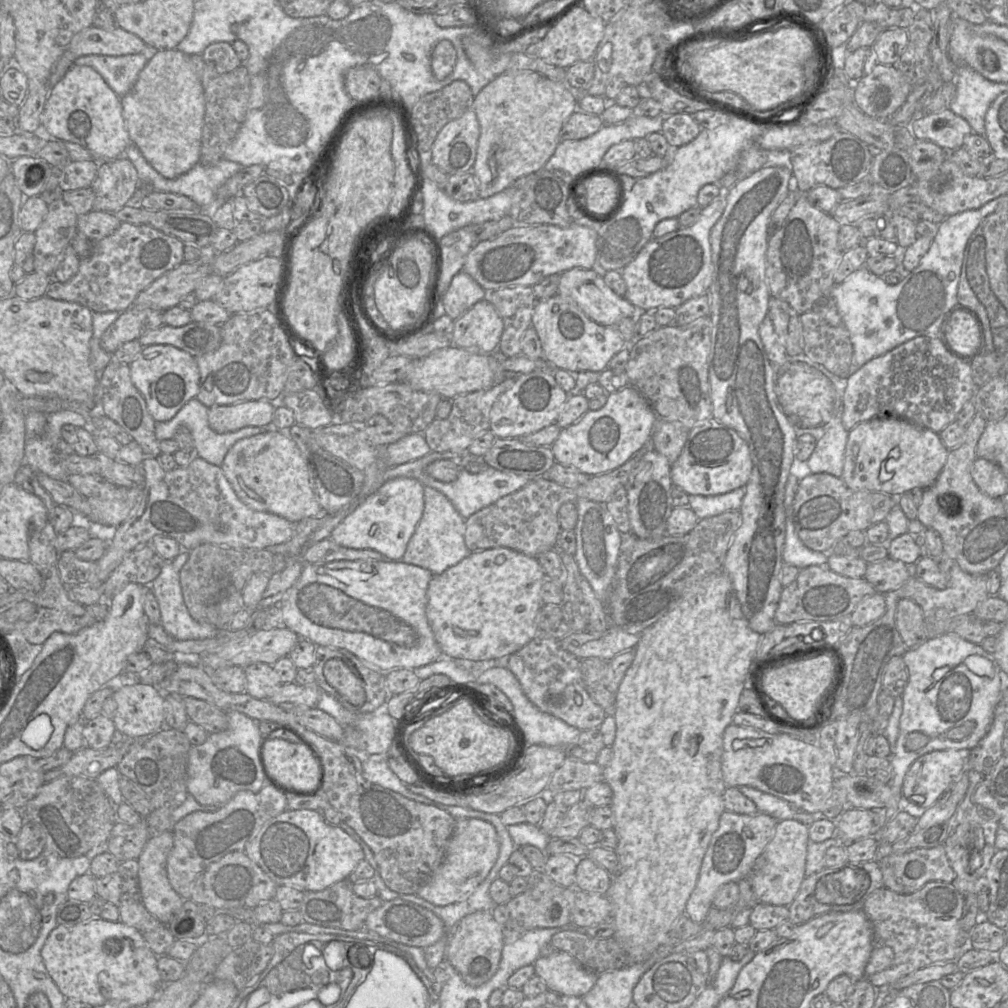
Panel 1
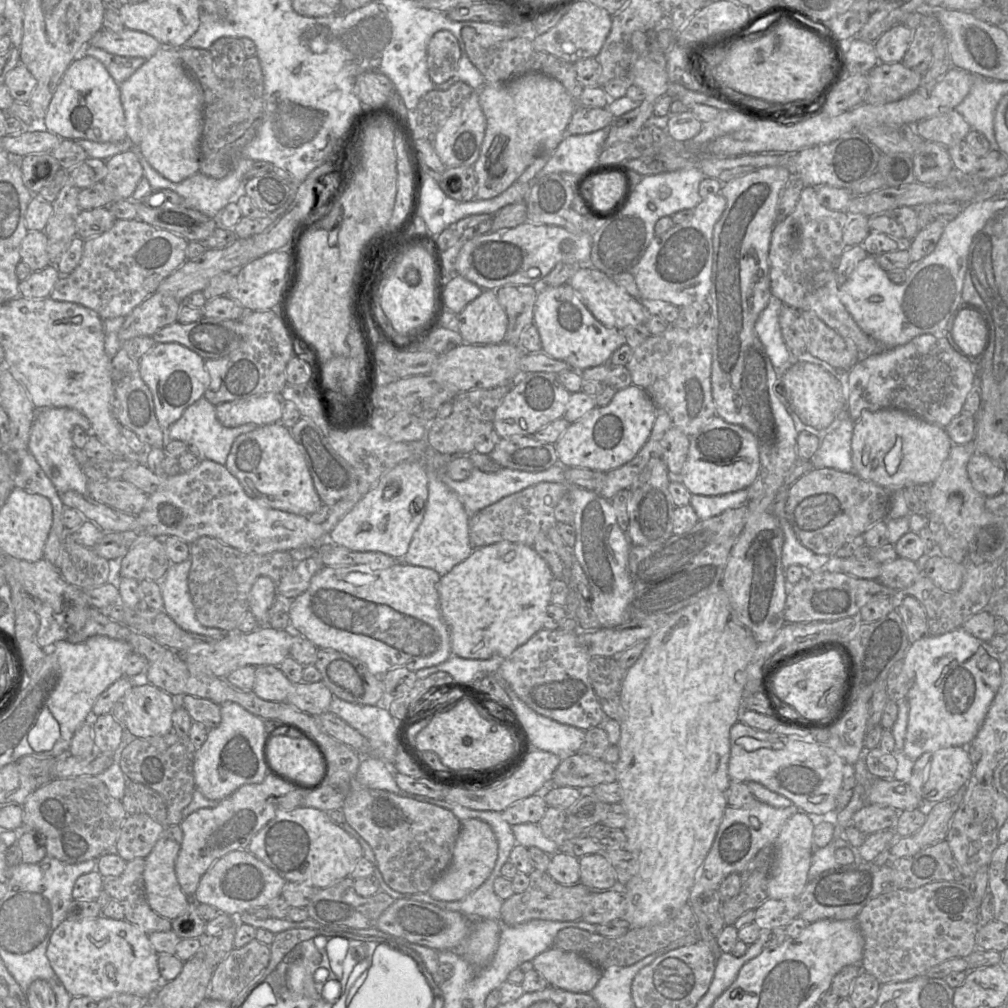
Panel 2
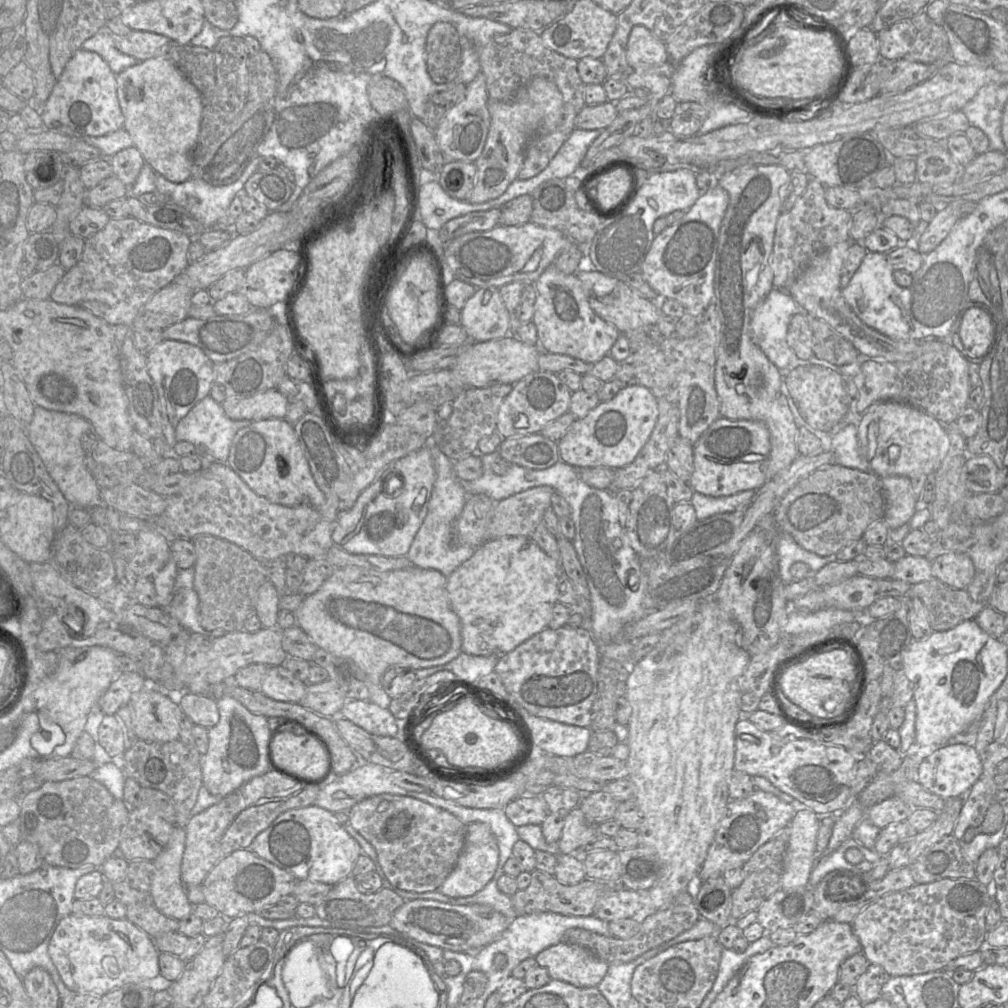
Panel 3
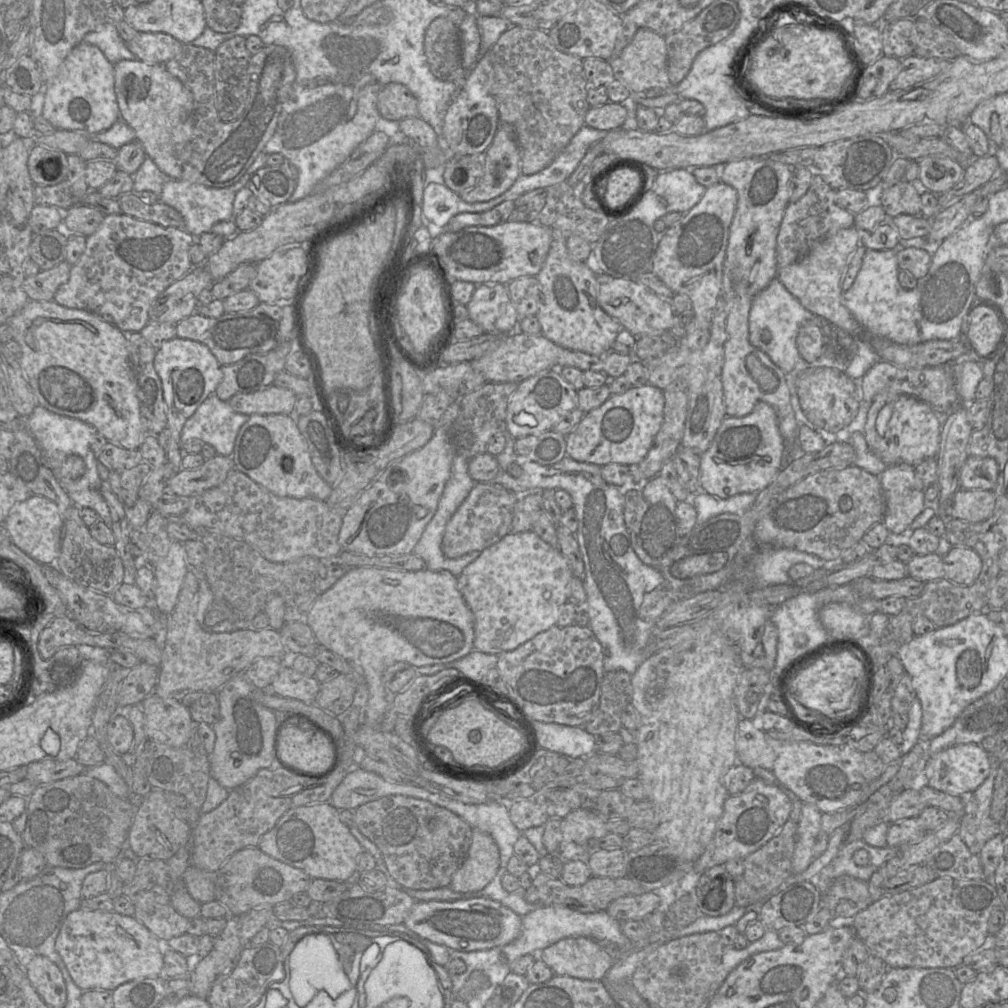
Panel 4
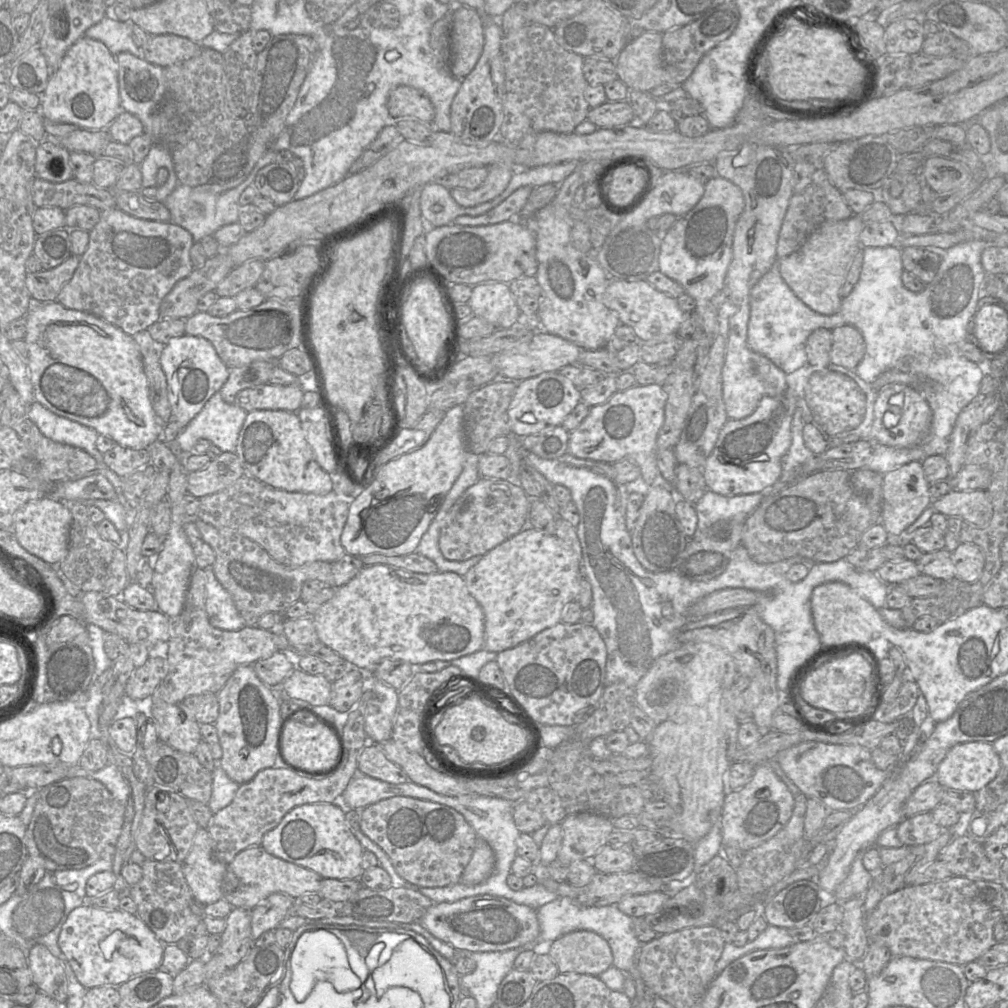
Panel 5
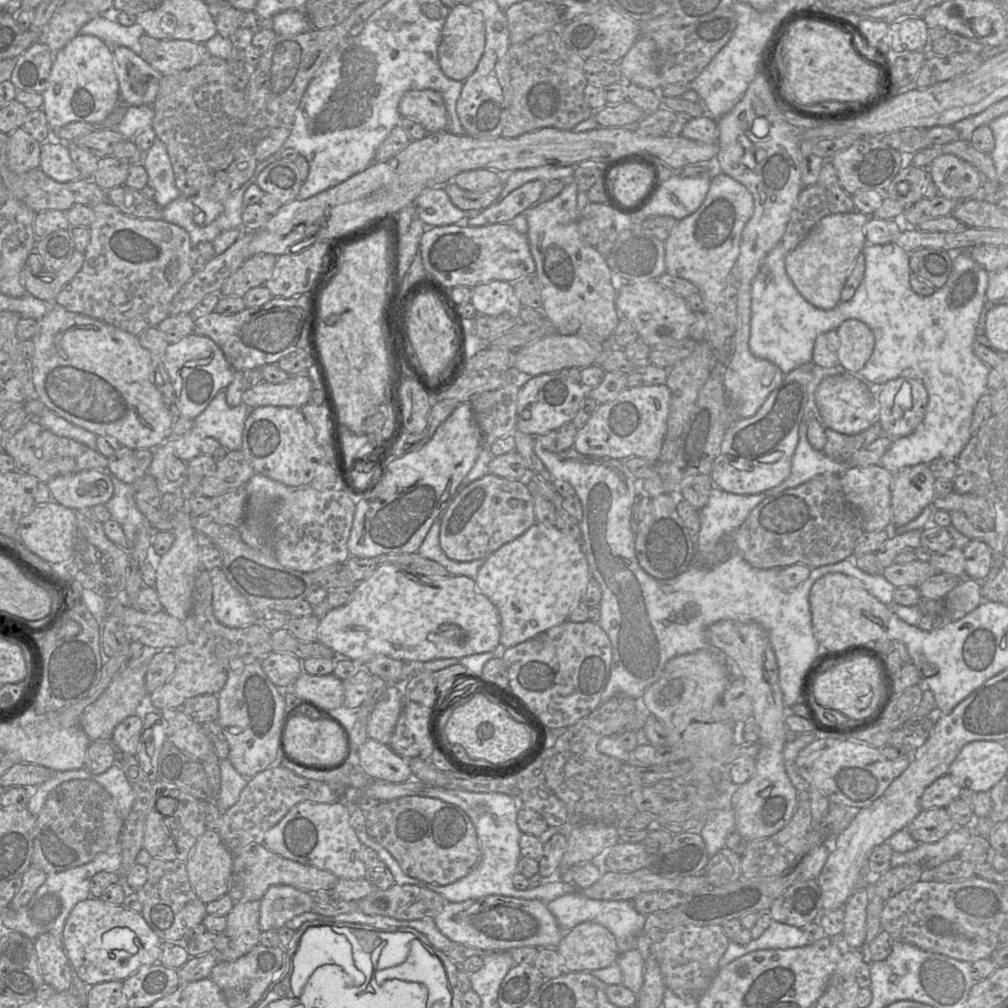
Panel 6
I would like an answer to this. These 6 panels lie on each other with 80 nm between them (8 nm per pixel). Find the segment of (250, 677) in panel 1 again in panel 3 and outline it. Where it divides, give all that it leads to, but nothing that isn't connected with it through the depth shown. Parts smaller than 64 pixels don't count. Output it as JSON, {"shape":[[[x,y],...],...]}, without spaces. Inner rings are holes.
{"shape":[[[284,665],[270,666],[261,686],[261,692],[281,702],[299,703],[307,688],[306,682],[297,679]]]}

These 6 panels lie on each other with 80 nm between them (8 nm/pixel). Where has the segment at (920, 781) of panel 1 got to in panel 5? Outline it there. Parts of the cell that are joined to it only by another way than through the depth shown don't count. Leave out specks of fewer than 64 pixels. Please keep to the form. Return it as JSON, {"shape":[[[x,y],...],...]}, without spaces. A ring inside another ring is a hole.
{"shape":[[[966,742],[947,752],[934,778],[943,788],[974,793],[992,782],[1000,768],[991,743]]]}

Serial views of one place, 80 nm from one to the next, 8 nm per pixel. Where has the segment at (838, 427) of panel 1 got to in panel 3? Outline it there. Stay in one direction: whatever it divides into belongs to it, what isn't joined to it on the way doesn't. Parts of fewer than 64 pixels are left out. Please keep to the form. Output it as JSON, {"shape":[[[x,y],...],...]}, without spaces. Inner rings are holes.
{"shape":[[[849,424],[836,432],[832,437],[829,450],[834,453],[835,464],[868,472],[869,462],[860,454],[857,426]]]}

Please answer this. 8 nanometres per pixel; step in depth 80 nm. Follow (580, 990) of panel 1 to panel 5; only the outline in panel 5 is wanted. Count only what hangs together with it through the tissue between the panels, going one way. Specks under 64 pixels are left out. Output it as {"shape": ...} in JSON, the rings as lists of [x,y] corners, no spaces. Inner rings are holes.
{"shape":[[[592,931],[569,932],[543,948],[546,948],[559,973],[599,976],[613,965],[608,942]]]}

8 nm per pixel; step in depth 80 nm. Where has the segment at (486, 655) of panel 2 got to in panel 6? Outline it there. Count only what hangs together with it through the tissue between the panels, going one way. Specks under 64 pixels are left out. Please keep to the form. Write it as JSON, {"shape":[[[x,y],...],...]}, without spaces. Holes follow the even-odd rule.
{"shape":[[[535,523],[522,535],[489,555],[479,569],[475,582],[478,590],[498,610],[501,649],[507,649],[567,621],[571,611],[585,594],[591,577],[586,557],[578,542],[554,525]]]}

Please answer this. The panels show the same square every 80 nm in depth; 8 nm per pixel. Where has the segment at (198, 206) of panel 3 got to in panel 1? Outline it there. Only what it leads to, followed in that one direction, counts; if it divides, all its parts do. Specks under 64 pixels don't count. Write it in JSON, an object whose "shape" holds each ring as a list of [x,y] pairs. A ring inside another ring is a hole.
{"shape":[[[133,143],[126,149],[125,155],[123,156],[126,156],[134,164],[138,172],[140,183],[147,183],[158,192],[169,192],[187,196],[200,206],[202,213],[207,213],[207,211],[211,211],[213,208],[219,208],[222,205],[218,204],[216,198],[218,188],[222,186],[226,180],[244,168],[244,166],[237,162],[222,159],[212,166],[204,166],[198,163],[191,170],[177,178],[168,179],[151,166],[139,148]]]}

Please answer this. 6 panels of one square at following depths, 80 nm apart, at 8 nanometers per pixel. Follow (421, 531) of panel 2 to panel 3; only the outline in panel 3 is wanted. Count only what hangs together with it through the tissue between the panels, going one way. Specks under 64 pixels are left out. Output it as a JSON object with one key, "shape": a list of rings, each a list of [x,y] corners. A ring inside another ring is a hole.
{"shape":[[[430,443],[430,452],[434,461],[436,480],[429,500],[427,515],[412,542],[407,557],[416,567],[435,569],[448,577],[460,565],[469,560],[476,550],[469,546],[452,546],[453,525],[460,516],[469,494],[454,472],[454,462],[435,444]]]}

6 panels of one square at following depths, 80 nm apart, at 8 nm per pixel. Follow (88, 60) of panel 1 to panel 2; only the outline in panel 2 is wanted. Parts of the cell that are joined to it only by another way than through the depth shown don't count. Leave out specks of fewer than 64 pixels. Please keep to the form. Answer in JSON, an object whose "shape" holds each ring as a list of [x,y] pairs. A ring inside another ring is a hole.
{"shape":[[[89,45],[81,46],[74,59],[90,55],[98,59],[107,69],[115,82],[120,85],[127,80],[147,59],[114,55],[100,48]]]}

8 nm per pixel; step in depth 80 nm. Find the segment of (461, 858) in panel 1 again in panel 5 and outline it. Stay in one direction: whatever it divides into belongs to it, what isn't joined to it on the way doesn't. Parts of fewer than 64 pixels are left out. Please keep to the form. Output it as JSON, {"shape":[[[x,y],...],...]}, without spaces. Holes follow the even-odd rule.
{"shape":[[[477,836],[473,855],[465,867],[460,882],[465,885],[476,885],[491,876],[495,868],[495,855],[490,845]]]}

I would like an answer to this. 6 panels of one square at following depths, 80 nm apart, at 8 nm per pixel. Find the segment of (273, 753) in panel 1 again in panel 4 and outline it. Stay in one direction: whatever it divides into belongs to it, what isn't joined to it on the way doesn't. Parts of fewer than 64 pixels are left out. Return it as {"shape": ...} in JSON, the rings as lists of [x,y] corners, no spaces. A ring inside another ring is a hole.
{"shape":[[[294,726],[278,734],[274,749],[281,762],[304,773],[322,773],[332,761],[332,748],[326,737]]]}

